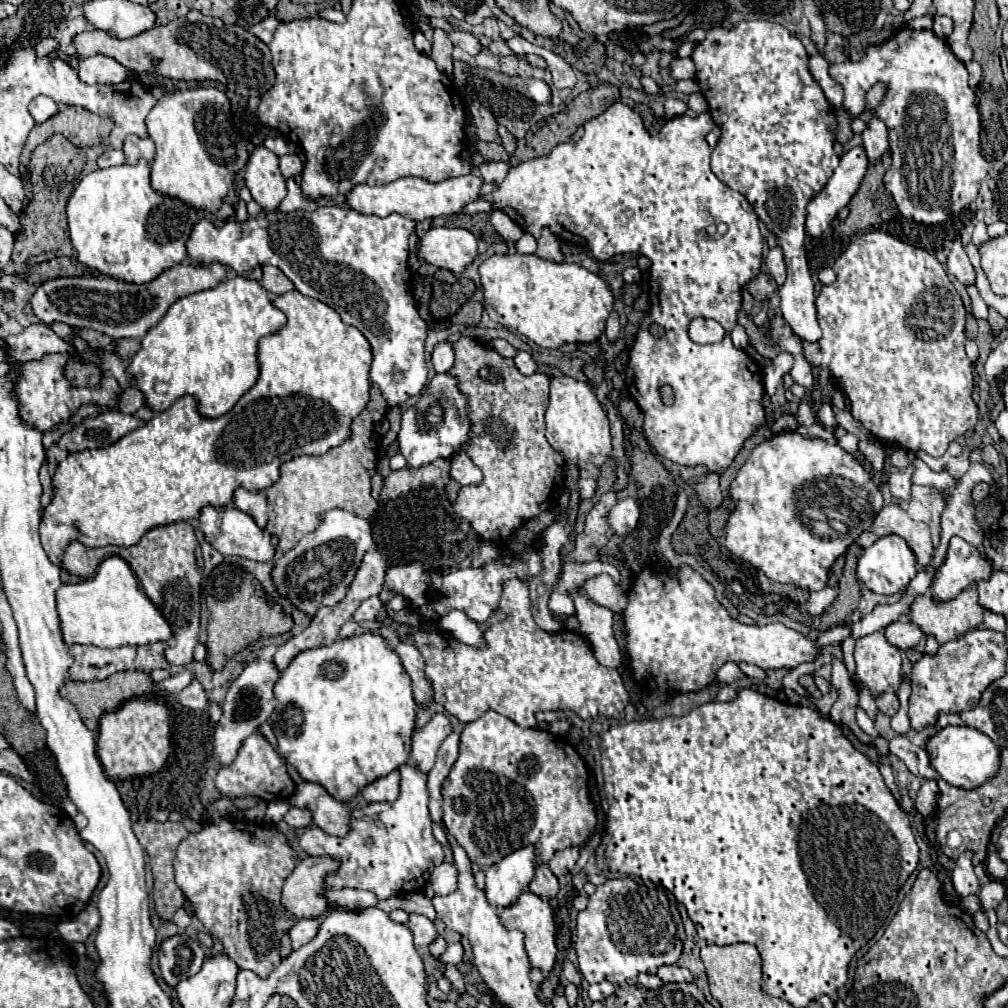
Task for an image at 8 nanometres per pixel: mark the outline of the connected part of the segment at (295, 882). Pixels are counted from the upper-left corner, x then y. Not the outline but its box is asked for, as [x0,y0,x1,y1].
[282,856,338,918]

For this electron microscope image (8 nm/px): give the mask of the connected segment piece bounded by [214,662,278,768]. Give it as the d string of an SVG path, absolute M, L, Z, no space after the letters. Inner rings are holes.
M250 662L244 666L242 674L232 682L228 688L228 694L222 704L222 718L214 732L214 762L218 768L226 768L236 758L240 744L258 728L258 724L264 724L270 714L274 712L276 700L274 700L274 684L278 680L278 670L272 662Z

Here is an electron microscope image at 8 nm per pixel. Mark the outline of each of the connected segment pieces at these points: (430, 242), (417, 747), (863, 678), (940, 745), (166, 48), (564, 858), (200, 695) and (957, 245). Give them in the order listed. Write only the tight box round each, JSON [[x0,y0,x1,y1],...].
[[418,228,478,274],[412,714,452,772],[856,632,900,698],[926,726,1000,790],[74,10,276,98],[548,848,580,876],[178,682,208,710],[946,234,976,284]]

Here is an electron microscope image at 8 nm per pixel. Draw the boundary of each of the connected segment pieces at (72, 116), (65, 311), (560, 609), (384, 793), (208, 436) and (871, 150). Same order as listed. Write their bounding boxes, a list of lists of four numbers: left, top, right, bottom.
[[20,106,114,176],[32,262,226,338],[548,590,574,616],[360,770,400,802],[40,290,372,564],[862,118,890,162]]

